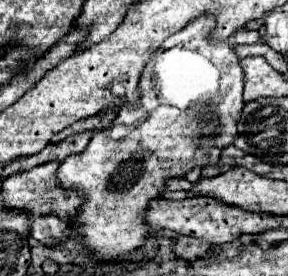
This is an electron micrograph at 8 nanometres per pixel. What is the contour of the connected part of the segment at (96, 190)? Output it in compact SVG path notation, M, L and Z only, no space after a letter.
M201 16L199 20L195 20L193 24L185 26L183 30L179 30L177 34L169 36L161 46L159 52L153 54L153 58L147 62L147 66L143 68L143 76L141 76L141 82L139 82L139 88L141 88L141 98L143 98L143 104L137 106L137 108L131 108L131 106L125 106L117 118L113 120L111 128L103 130L103 132L95 132L89 146L81 152L81 154L75 154L75 156L69 156L57 170L57 182L61 182L65 188L73 188L77 192L83 192L87 196L87 202L83 204L81 212L79 212L79 218L81 218L81 226L83 228L83 242L91 246L91 256L95 258L101 258L101 260L113 260L113 258L123 258L131 252L135 252L137 248L141 248L145 244L145 240L149 238L149 226L145 224L145 212L149 208L149 202L161 198L161 194L167 190L165 188L165 182L169 178L183 178L189 170L193 168L207 168L207 166L215 166L219 162L219 156L221 156L221 150L227 148L229 144L233 144L233 140L237 138L237 124L241 120L241 110L243 110L243 72L241 72L241 66L239 66L239 58L235 56L235 52L231 50L229 42L215 42L211 40L211 32L215 28L215 20L213 16Z

